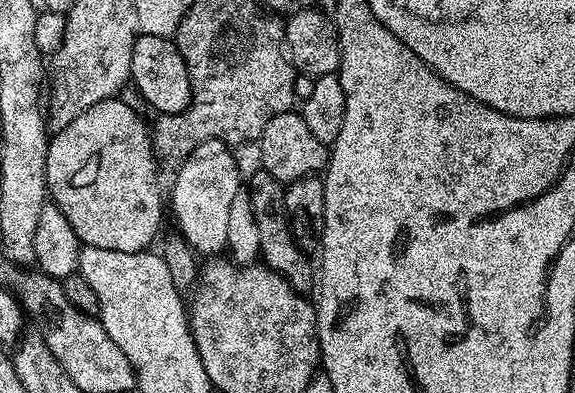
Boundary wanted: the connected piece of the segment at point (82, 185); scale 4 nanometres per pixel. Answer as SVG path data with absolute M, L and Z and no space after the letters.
M116 96L107 98L104 102L93 104L93 108L89 108L85 112L81 112L81 116L77 116L77 120L73 120L73 124L62 127L58 131L59 134L50 139L47 143L47 192L50 201L65 216L65 220L69 222L73 232L79 237L83 246L96 246L97 248L109 248L113 252L137 252L138 250L147 250L150 242L159 234L159 225L163 222L163 210L165 214L165 202L159 199L159 174L155 171L155 162L157 163L157 155L153 149L153 143L149 133L149 126L139 119L139 114L127 102L122 102L122 97Z

